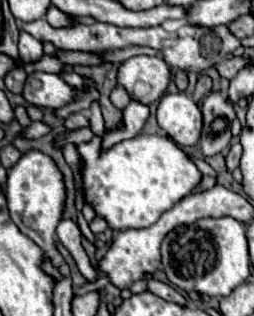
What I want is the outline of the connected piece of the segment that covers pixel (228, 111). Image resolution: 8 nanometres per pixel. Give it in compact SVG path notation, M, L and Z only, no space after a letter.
M209 93L201 105L203 133L199 137L199 151L203 157L221 153L231 141L231 121L235 119L233 105L221 93Z

